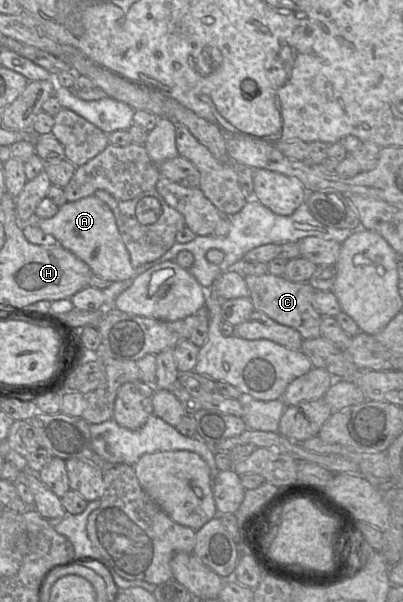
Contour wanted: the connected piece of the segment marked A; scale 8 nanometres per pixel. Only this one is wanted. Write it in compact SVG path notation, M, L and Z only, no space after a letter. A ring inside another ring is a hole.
M95 195L65 203L51 218L41 219L33 216L32 221L25 224L35 224L45 234L55 237L62 247L84 261L94 275L110 282L133 278L135 268L131 264L114 214L109 206Z

